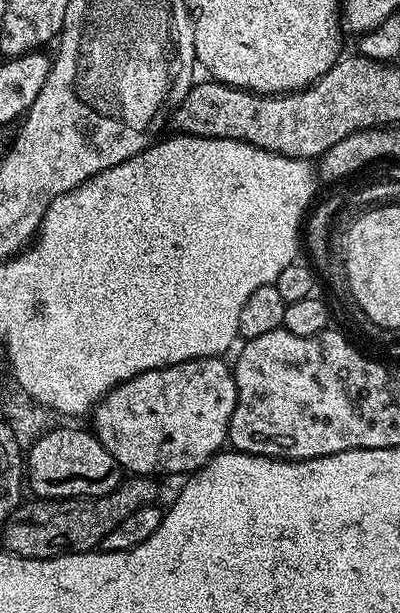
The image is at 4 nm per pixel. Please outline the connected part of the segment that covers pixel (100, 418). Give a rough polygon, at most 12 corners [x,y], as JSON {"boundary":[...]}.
{"boundary":[[219,356],[148,370],[91,428],[121,470],[191,475],[225,448]]}

